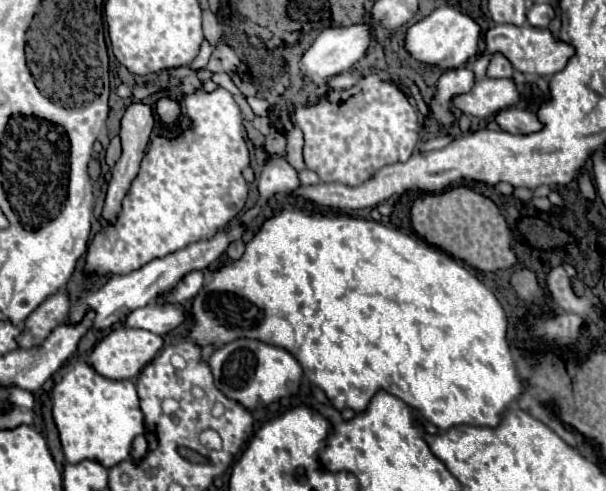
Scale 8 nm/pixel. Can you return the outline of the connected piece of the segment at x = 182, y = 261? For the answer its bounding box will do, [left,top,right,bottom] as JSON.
[68,225,242,329]

